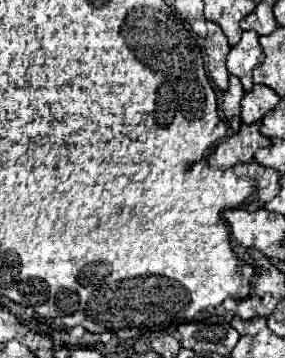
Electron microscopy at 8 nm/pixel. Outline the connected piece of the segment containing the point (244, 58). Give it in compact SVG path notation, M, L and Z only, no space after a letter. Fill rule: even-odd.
M245 31L241 41L231 47L227 55L227 69L231 75L239 77L245 91L253 87L253 69L263 61L263 49L259 45L259 37L253 31Z

